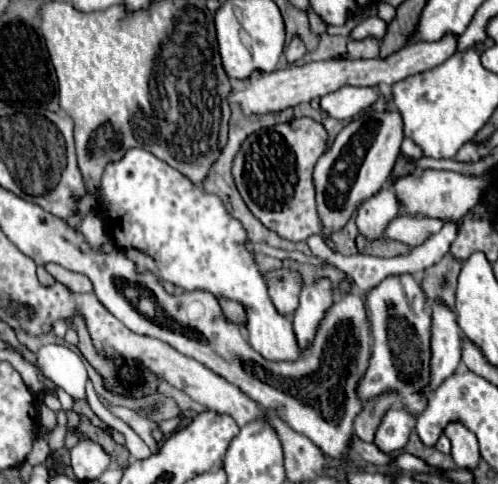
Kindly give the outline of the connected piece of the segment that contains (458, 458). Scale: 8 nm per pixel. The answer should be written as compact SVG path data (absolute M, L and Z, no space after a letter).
M457 420L447 424L445 434L453 444L451 456L453 456L455 464L461 466L461 468L475 468L479 458L481 458L475 434L469 428L465 428L461 422L457 422Z

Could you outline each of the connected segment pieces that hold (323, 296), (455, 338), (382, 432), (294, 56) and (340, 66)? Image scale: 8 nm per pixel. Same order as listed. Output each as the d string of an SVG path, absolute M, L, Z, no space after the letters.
M319 280L315 286L303 286L301 304L293 316L293 330L301 348L307 348L307 344L315 338L317 326L331 302L333 296L329 280Z
M439 302L433 304L431 352L431 384L427 392L433 392L445 378L449 378L461 362L461 332L455 322L455 312Z
M389 408L375 432L377 448L385 454L401 450L407 444L413 426L415 418L409 412L403 412L403 408Z
M293 36L293 40L291 40L289 46L285 48L285 58L287 58L289 62L295 62L295 60L299 60L305 52L307 52L307 48L305 48L303 40L301 40L299 36Z
M443 36L443 40L435 44L427 42L415 42L409 44L397 52L393 52L387 58L343 58L343 60L325 60L325 62L311 62L305 66L275 70L271 74L259 74L251 76L251 80L245 80L245 88L241 92L231 92L231 102L239 104L243 112L247 114L267 114L267 112L279 112L289 106L311 102L313 98L321 98L333 90L339 90L341 86L381 86L383 82L387 86L405 80L409 76L415 76L419 72L431 70L439 64L443 64L447 58L455 54L457 36Z

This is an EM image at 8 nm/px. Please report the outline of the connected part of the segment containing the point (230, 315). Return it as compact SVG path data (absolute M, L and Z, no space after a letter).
M217 296L217 302L223 310L223 316L225 320L237 324L237 326L245 326L247 324L247 312L245 312L245 306L235 302L235 300L229 300L229 298L223 298L223 296Z

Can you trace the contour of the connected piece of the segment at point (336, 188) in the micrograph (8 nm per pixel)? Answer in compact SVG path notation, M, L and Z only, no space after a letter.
M389 106L385 110L367 108L359 118L351 120L335 138L333 146L319 158L313 180L317 188L317 210L323 222L323 232L331 232L345 226L355 208L369 196L373 196L381 184L391 176L393 164L401 152L403 120L399 110Z

